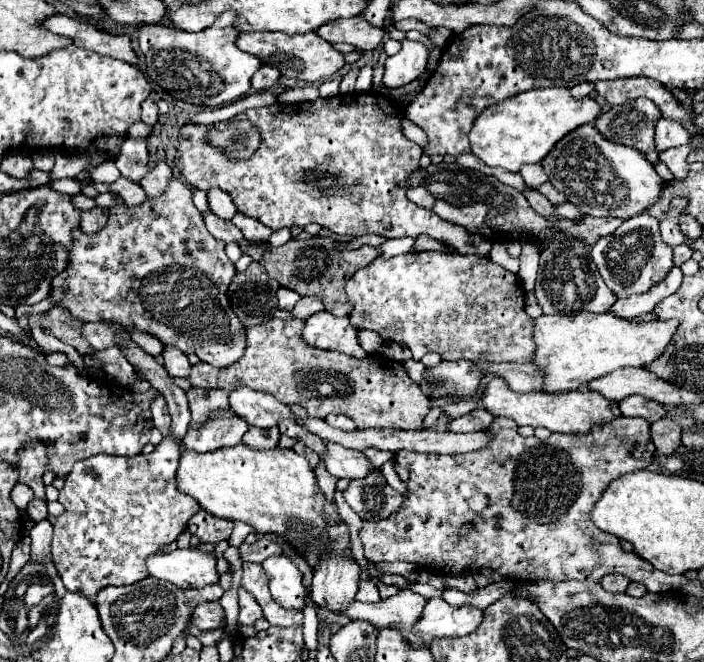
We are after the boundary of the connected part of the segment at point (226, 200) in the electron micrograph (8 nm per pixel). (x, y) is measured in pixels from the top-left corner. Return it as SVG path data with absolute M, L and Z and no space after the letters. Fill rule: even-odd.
M209 189L207 191L207 201L209 201L209 209L221 219L231 219L231 215L237 213L231 197L221 189Z

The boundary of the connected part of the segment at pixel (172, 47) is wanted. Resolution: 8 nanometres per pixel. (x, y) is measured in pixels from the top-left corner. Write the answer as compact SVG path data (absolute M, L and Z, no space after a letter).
M225 11L217 17L213 27L207 27L199 33L187 33L159 23L139 25L139 49L145 57L149 79L163 87L171 97L193 105L217 107L243 97L251 89L251 77L261 67L261 61L255 55L243 53L235 47L235 39L239 33L231 27L233 21L235 13Z

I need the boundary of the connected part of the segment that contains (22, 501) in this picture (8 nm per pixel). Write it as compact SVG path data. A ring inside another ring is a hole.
M17 483L11 491L11 499L17 505L17 509L27 509L29 501L33 499L33 491L31 491L31 487L27 487L23 483Z

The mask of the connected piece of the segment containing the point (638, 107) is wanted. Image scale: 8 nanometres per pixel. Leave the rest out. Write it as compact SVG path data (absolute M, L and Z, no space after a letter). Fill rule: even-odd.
M631 99L599 115L595 125L607 139L619 139L643 153L655 149L655 123L661 119L659 107L649 99Z

